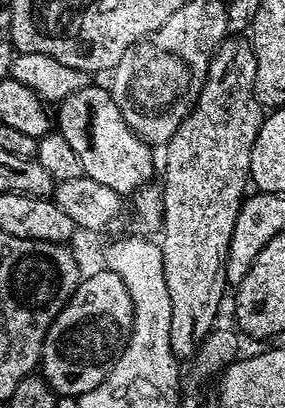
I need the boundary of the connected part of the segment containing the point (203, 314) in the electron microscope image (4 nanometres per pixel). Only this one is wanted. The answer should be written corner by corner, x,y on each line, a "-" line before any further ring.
233,34
222,40
213,52
201,93
185,120
164,145
165,177
159,181
163,198
163,218
159,243
163,254
163,278
171,300
171,350
178,361
185,362
197,353
197,348
218,323
217,311
225,296
225,259
231,246
231,230
239,218
241,202
247,195
245,183
250,183
251,150
261,129
263,106
253,92
257,59
252,43
244,35

